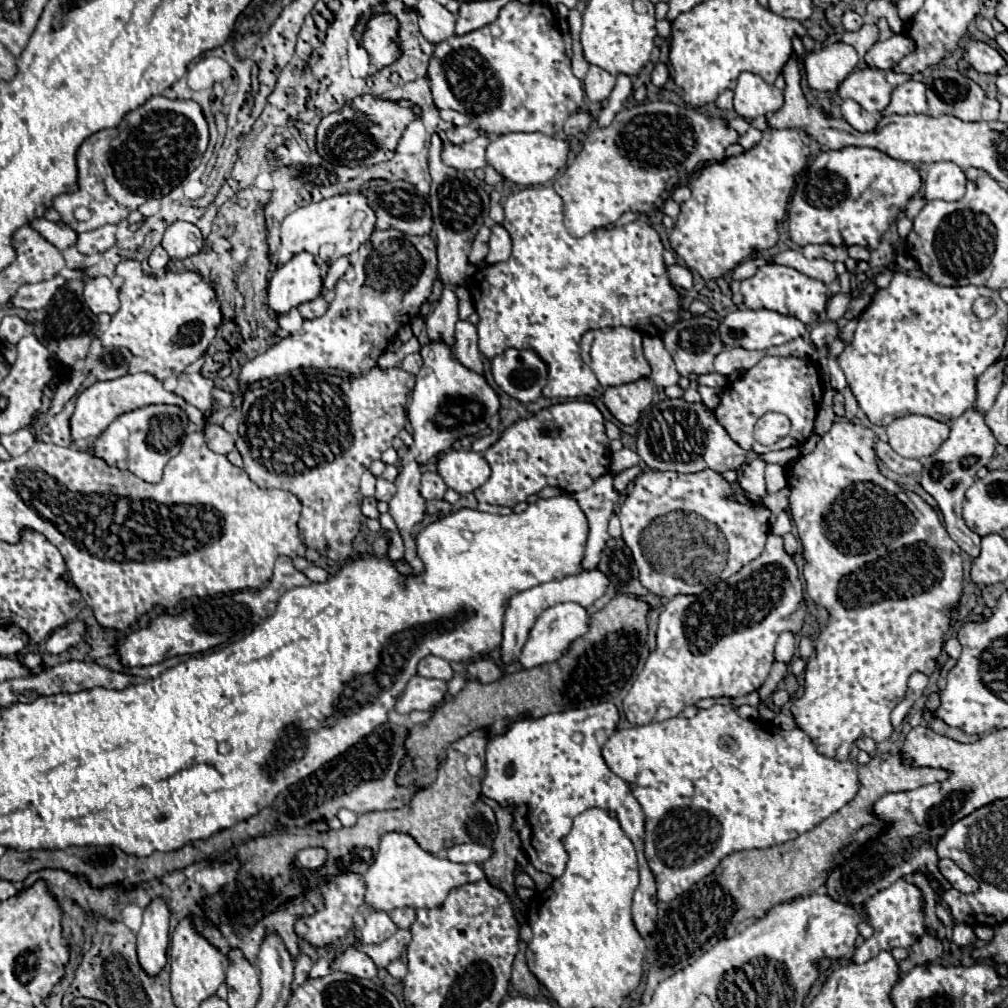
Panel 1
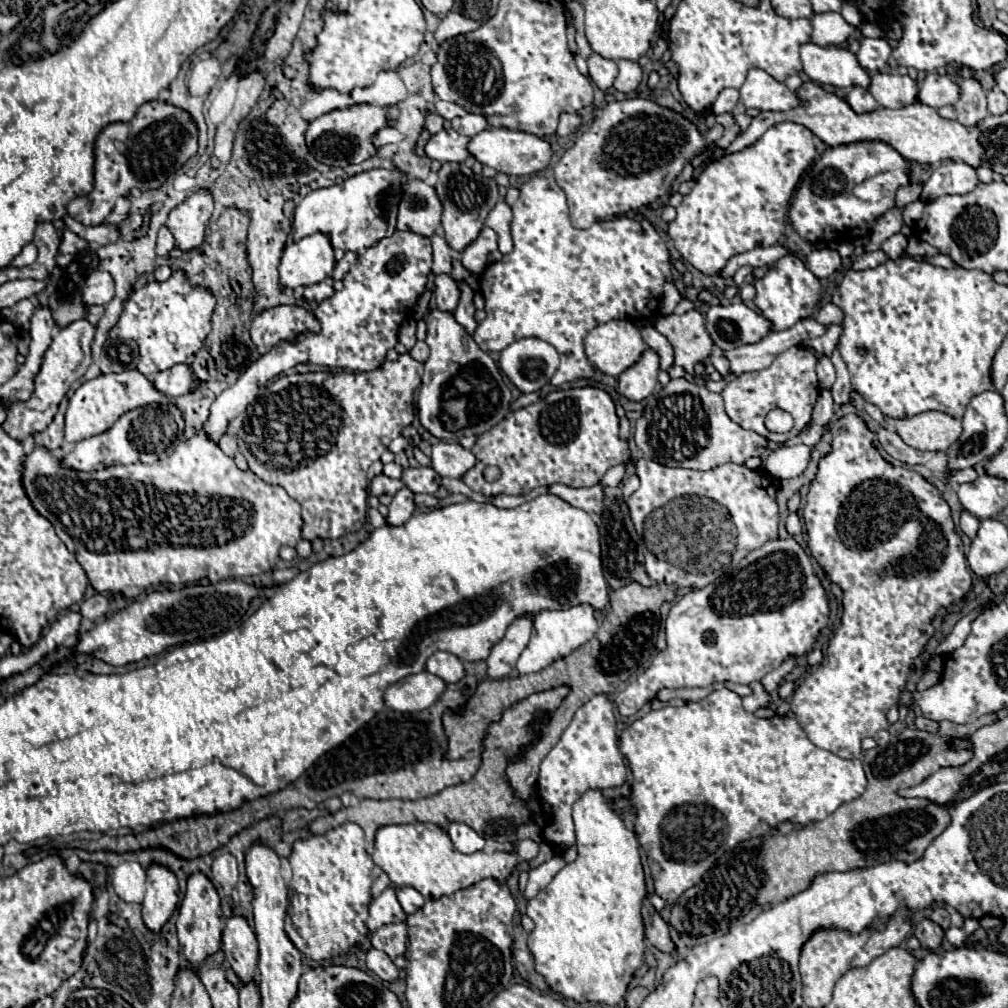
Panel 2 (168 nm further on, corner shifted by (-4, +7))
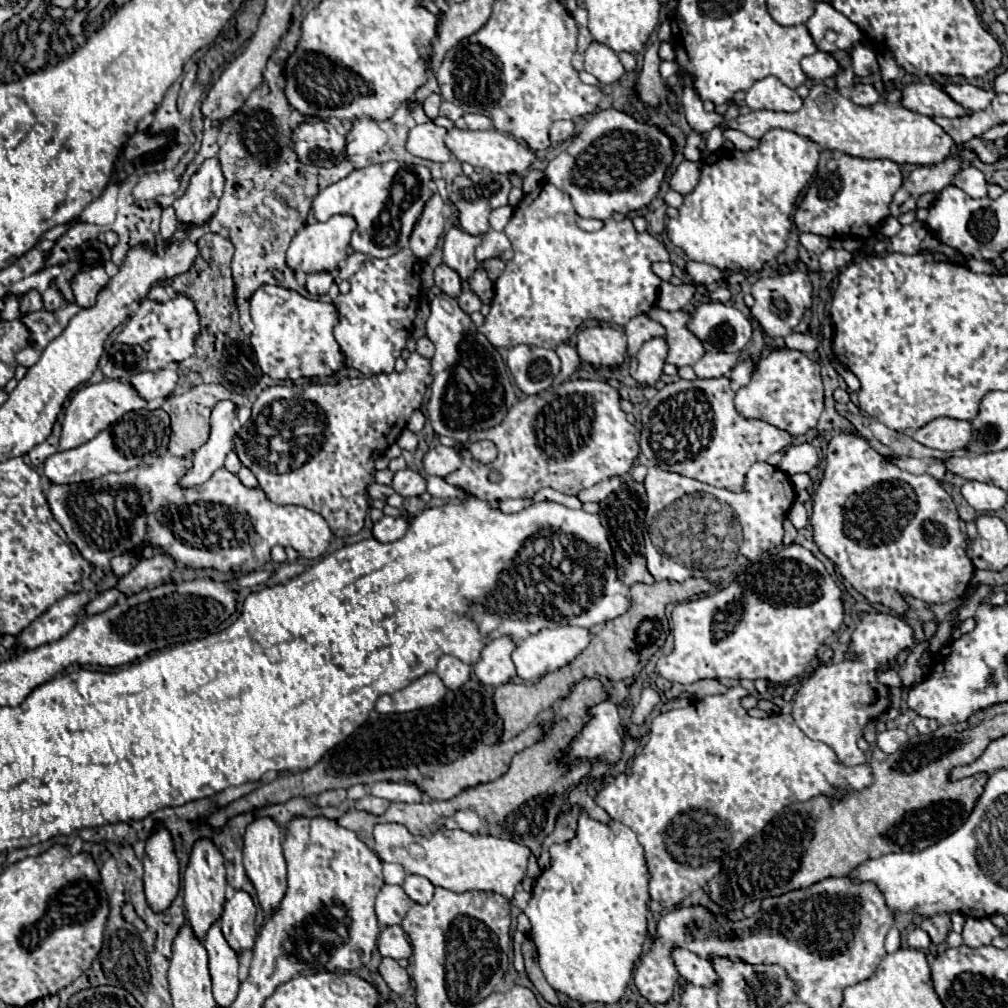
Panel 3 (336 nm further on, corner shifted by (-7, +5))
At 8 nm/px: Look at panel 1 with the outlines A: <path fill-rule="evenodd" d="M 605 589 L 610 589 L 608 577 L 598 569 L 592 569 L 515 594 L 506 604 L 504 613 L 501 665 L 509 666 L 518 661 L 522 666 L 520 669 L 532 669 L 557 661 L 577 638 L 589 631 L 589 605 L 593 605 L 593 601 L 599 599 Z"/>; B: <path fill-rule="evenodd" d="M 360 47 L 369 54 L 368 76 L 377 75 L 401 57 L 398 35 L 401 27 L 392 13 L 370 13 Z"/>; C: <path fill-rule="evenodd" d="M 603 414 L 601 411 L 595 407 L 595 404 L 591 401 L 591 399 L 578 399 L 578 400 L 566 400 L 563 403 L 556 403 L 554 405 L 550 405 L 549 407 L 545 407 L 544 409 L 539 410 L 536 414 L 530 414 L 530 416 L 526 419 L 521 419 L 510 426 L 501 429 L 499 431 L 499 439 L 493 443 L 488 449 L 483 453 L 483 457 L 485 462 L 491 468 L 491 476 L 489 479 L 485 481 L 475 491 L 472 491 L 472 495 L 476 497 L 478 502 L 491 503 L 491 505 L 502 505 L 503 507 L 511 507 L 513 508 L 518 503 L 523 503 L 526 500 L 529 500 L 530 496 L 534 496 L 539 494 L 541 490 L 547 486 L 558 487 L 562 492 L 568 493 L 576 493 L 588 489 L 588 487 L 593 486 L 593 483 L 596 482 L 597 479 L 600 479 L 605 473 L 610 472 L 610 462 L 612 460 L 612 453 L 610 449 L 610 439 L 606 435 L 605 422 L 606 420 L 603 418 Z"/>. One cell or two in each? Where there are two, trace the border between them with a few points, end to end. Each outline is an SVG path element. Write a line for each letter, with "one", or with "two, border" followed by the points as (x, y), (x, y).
A: two, border (588, 609), (578, 602), (572, 601), (559, 602), (549, 606), (534, 621), (518, 660)
B: one
C: one

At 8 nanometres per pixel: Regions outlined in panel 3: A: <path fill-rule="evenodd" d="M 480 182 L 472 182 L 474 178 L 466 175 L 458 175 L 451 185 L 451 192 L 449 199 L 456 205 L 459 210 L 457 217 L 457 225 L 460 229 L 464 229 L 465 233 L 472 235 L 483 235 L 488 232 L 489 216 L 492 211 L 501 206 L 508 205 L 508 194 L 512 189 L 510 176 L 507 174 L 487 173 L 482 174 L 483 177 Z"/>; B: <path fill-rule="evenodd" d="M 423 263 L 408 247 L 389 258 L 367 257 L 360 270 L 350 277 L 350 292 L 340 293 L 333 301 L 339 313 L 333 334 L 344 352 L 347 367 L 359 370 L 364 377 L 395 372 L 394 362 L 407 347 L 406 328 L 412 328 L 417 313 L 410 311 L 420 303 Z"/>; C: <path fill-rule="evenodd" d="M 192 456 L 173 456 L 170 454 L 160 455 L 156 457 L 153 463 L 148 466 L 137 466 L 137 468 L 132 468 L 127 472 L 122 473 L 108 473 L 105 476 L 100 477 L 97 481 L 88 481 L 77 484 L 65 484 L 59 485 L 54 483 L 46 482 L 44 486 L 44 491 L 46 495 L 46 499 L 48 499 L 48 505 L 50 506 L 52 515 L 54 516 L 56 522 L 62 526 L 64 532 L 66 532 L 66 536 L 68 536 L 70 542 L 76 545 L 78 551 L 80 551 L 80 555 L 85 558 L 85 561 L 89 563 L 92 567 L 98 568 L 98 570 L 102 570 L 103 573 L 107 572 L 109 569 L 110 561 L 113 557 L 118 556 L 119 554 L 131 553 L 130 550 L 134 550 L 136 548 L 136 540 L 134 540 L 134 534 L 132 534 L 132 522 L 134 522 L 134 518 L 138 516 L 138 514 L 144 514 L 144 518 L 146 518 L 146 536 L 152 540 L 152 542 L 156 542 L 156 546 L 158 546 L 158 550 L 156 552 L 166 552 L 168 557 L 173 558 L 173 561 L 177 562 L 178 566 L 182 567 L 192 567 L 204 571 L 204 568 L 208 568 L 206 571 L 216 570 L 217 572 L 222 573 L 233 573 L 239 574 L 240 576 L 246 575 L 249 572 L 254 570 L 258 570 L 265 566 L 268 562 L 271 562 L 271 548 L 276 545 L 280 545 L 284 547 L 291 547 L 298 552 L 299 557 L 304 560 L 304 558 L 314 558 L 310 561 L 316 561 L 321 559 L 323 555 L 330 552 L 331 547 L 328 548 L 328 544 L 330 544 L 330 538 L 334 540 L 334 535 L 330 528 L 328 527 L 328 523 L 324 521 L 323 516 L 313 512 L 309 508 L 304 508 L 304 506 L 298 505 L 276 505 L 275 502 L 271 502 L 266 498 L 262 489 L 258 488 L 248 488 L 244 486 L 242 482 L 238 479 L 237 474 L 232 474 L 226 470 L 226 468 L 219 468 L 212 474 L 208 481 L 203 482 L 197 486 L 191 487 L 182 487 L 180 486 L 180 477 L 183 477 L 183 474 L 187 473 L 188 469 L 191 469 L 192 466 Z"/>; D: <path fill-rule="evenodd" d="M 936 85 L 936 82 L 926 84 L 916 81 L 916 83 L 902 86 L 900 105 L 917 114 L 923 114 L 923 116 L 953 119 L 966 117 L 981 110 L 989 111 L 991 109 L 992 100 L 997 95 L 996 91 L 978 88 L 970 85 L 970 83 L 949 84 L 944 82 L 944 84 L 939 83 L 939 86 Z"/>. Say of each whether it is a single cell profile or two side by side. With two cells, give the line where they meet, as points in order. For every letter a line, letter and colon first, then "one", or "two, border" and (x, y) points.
A: one
B: one
C: one
D: two, border (942, 84), (941, 86), (956, 101), (974, 111)

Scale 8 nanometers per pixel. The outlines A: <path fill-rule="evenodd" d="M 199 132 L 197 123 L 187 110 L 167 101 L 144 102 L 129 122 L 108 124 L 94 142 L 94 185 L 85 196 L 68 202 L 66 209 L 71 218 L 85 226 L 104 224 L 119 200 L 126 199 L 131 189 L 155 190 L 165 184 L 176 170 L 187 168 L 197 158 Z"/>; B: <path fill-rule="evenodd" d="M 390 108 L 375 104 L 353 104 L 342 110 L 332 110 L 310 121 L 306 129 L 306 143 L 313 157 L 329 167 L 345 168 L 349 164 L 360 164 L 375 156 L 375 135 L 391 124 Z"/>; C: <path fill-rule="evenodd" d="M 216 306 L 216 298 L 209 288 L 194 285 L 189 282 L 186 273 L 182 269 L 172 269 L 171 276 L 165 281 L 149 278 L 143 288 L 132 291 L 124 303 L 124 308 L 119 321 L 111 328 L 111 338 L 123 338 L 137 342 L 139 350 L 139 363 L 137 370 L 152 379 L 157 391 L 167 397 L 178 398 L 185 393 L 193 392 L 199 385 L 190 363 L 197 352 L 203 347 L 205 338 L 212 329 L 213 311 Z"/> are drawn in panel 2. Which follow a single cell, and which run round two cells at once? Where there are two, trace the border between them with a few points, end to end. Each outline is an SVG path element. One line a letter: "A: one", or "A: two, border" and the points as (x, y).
A: one
B: one
C: two, border (188, 364), (186, 362), (175, 363), (163, 371), (159, 371), (151, 378)

